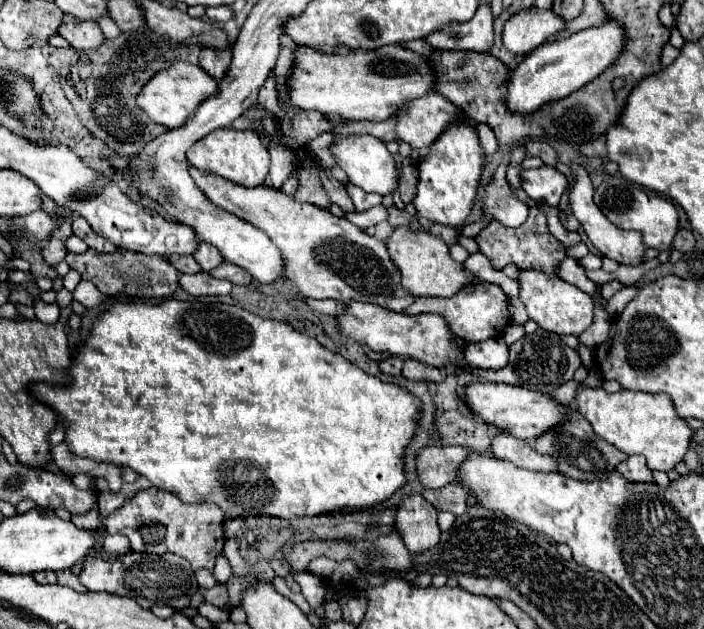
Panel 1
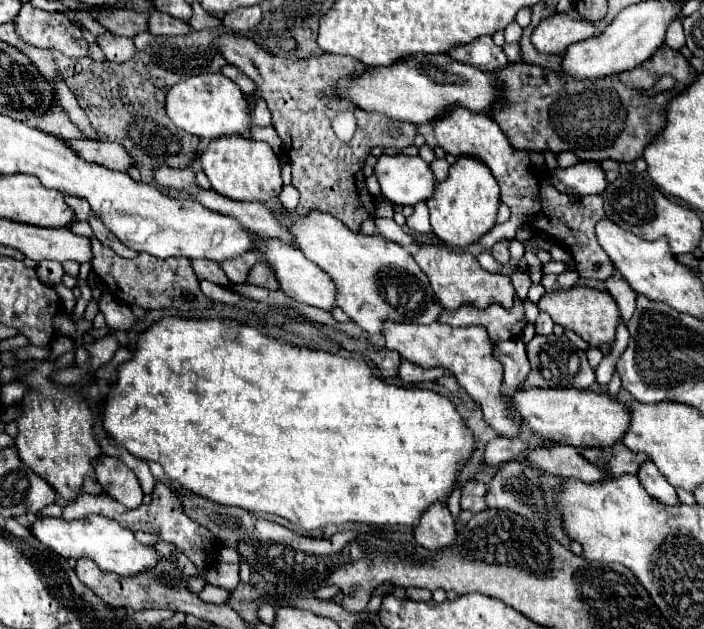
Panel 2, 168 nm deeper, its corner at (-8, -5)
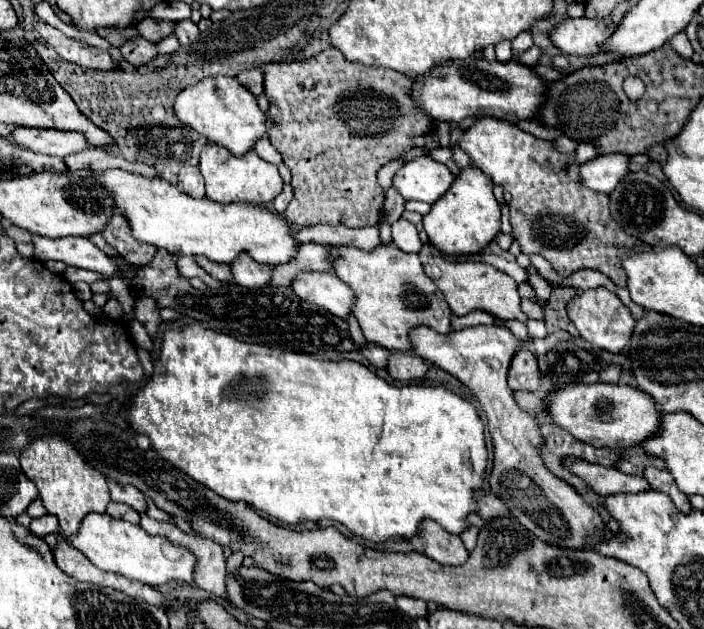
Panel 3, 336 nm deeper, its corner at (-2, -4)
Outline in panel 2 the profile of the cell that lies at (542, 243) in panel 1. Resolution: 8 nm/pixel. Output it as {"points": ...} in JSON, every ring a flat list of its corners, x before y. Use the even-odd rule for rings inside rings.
{"points":[[503,239,503,241,499,241,499,243,495,243,493,245,493,249,491,249,491,253,493,253,493,257,499,261,499,263,505,263,505,261,509,261,509,251,507,251,507,239]]}

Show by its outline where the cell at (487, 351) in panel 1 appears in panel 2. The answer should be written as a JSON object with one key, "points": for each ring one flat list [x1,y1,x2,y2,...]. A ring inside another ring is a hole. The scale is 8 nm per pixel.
{"points":[[509,339,509,341,499,341,495,345,495,357,501,361,505,373,503,381,509,387,521,387,523,381,527,379,527,373,531,371,527,353,525,353,525,343,521,339]]}

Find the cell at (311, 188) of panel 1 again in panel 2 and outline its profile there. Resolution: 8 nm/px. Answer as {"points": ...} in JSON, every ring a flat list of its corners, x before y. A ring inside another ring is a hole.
{"points":[[219,37,215,45,223,51,225,59,239,67,245,75,249,75,271,111,271,125,281,137,291,167,293,167,293,185,301,191,301,201,297,207,297,215,307,217,311,211,323,211,339,221,343,221,351,231,359,233,361,223,365,219,375,217,375,199,365,185,365,159,371,155,371,149,377,145,385,147,411,147,417,135,417,127,411,123,399,123,381,113,367,113,351,101,341,99,335,93,335,81,347,77,361,77,371,67,361,65,353,57,323,53,319,57,307,59,287,59,277,57,261,49,255,41,245,37],[351,111,357,119,357,131,349,143,343,143,335,137,331,129,333,113],[389,129,401,129,401,137,389,137]]}

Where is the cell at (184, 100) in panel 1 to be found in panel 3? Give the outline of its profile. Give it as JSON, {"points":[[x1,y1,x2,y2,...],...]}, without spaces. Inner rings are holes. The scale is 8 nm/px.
{"points":[[227,76,203,78,195,86,185,88,177,94,173,110,179,122,191,126,207,140,225,146,235,156,249,152,253,144,267,134,269,128,269,118,259,110,253,94,247,88,243,88,235,78]]}

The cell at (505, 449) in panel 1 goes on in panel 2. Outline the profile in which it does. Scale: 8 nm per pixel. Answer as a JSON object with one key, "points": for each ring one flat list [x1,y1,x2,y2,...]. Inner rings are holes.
{"points":[[567,445,539,447,529,453,527,461,531,463,531,467,539,471,563,479,579,479,583,483,599,483,607,479,607,475,599,467,591,465,577,447]]}

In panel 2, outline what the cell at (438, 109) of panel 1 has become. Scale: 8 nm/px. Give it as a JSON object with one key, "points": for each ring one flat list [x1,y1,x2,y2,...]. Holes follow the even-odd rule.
{"points":[[455,107,447,113,447,117,441,117,439,121,435,121,435,139,439,143,439,147,443,147,447,153,455,155,455,157,475,157,479,159,481,163,485,163,493,177,497,179,499,187,501,187,501,201,505,205,511,207,511,217,507,223,501,223,501,225,495,225,483,239,479,239,479,243,489,251,497,241,501,239,513,239,515,233,521,229,521,227,527,227,527,229,533,229,533,231,543,231,545,235,551,237,553,243,565,247,571,255,573,255,573,261,577,265,577,273,585,279,607,279,613,275,615,267,613,267,613,261,607,257,607,253,601,249,601,245,597,243,597,237,595,237,595,225,597,221,601,219,607,219,605,215,605,209,603,209,603,199,601,195,599,197,571,197,567,193,559,193,551,179,543,179,543,171,539,171,533,161,529,159,529,151,517,151,517,149,511,149,511,143,507,141,507,135,499,129,499,125,495,125,495,121,491,121,491,117,487,113,473,113,469,109,463,109,463,107]]}

